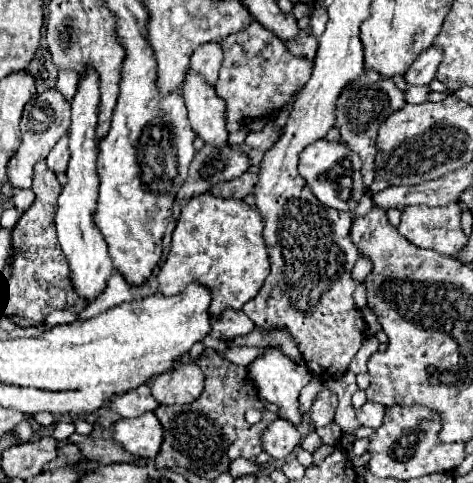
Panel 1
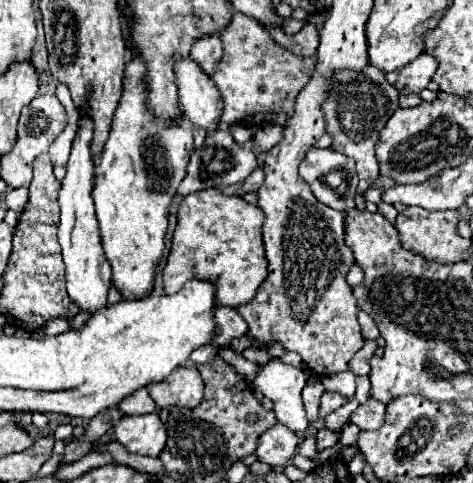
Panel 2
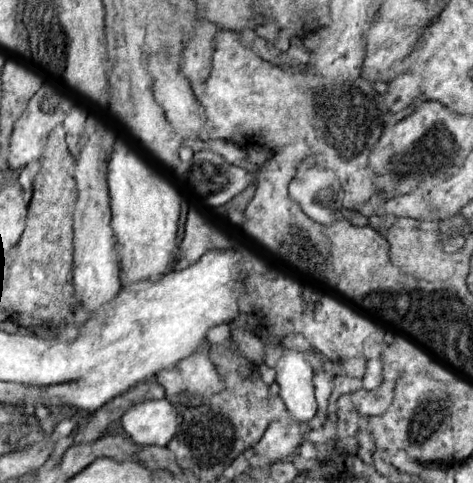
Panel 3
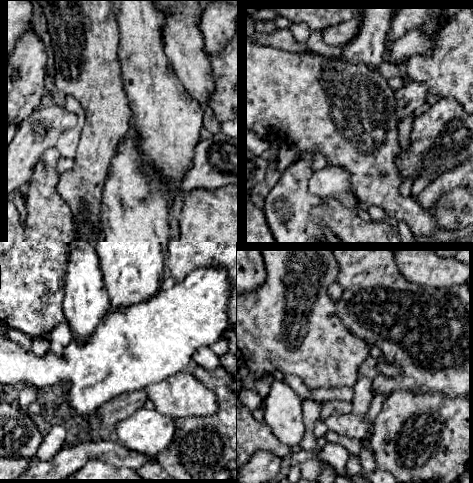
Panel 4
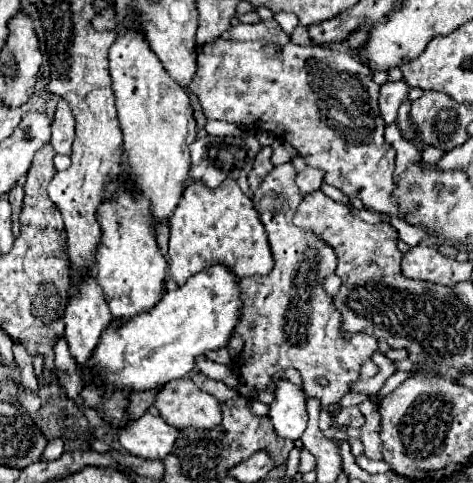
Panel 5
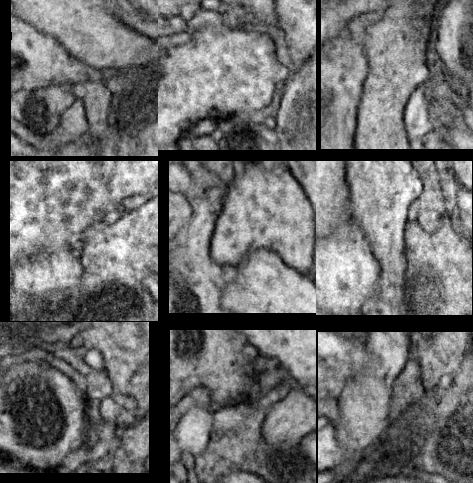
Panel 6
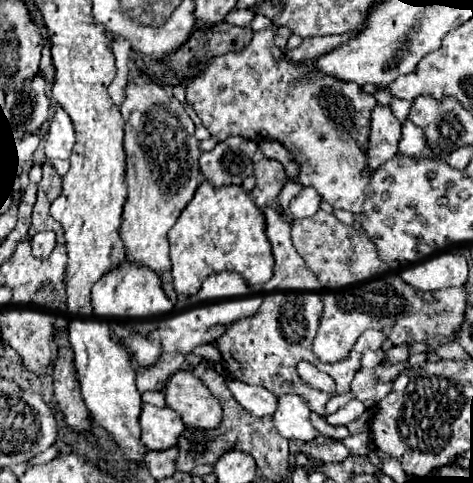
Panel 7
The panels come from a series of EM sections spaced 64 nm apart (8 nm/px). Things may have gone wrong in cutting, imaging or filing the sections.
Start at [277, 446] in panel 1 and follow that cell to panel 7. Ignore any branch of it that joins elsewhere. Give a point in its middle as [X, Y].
[236, 469]

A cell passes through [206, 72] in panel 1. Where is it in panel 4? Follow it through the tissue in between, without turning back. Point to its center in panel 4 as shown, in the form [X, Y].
[219, 21]

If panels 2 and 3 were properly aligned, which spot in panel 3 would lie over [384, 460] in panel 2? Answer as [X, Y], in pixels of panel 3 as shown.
[393, 446]

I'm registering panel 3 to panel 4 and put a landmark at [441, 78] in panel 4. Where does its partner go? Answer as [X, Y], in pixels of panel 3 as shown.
[425, 80]

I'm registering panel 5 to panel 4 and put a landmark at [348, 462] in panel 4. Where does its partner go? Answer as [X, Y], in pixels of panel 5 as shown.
[352, 453]

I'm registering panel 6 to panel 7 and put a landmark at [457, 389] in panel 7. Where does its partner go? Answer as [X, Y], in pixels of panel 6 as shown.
[5, 385]

